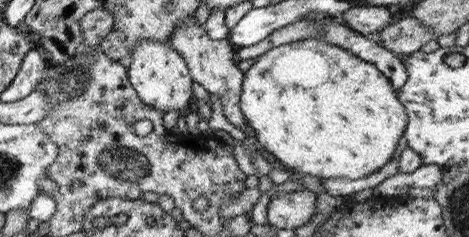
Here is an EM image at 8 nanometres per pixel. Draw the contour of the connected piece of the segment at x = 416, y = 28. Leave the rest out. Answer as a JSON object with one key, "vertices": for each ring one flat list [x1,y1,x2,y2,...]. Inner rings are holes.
{"vertices":[[401,18,391,25,367,35,371,41,379,43,386,50,395,55,409,55,414,51,420,51,421,47,429,41,438,39,438,35,424,26,417,18]]}

